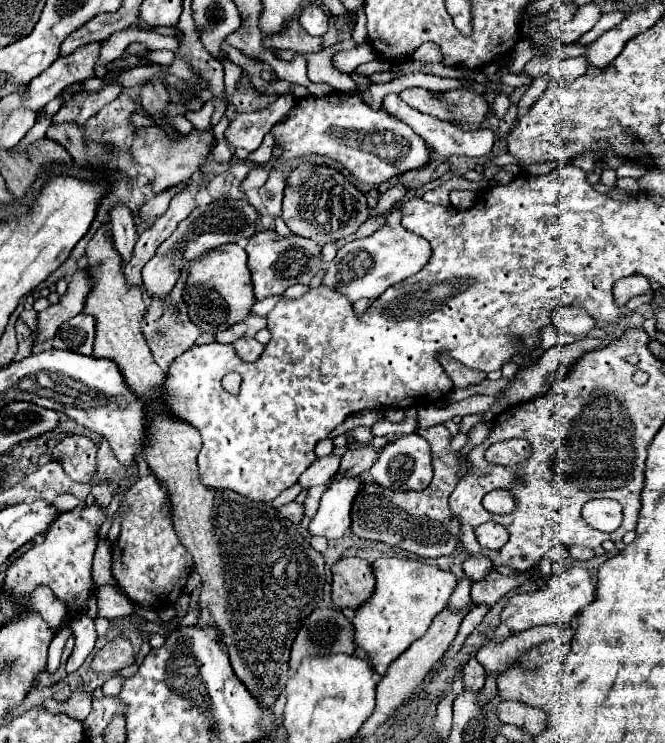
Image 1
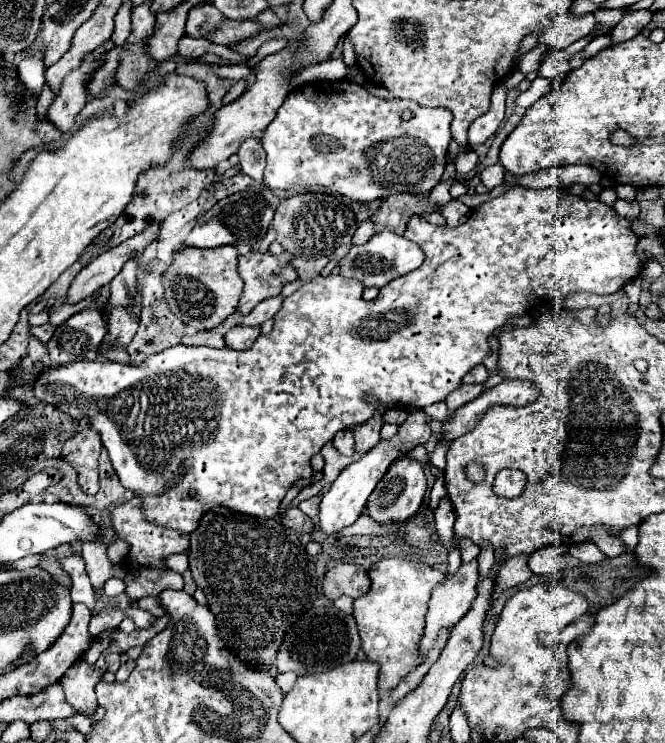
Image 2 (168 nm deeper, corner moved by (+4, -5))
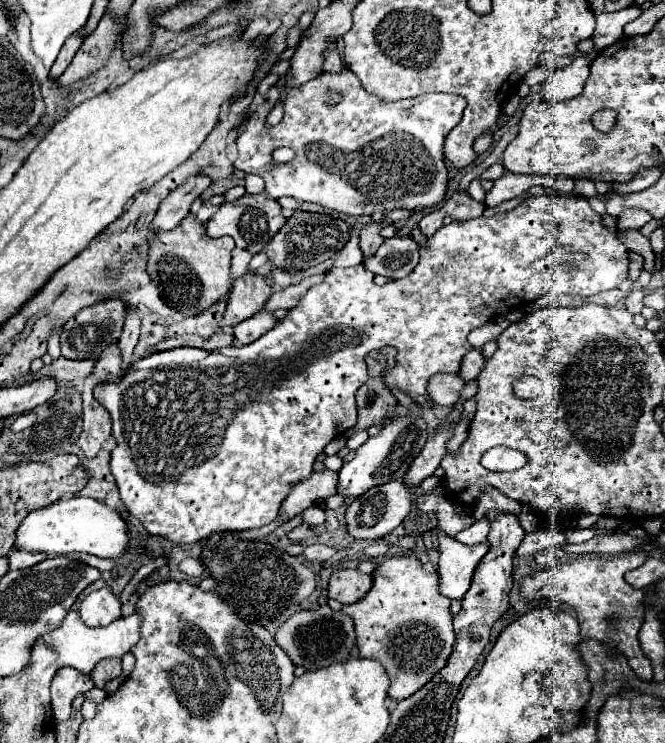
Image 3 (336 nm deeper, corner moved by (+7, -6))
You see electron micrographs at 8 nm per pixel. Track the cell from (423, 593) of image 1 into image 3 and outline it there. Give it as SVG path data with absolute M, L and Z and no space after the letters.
M401 556L401 558L387 558L379 568L373 572L373 588L365 594L365 598L357 600L355 604L343 606L343 612L353 618L355 634L357 634L357 648L361 658L379 660L391 680L389 696L395 700L403 700L417 690L421 690L443 666L447 664L453 644L455 632L451 624L451 610L449 598L439 594L437 590L439 574L425 572L421 562L415 556Z

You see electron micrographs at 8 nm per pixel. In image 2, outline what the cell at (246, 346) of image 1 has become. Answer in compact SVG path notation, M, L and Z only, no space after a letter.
M232 327L226 333L224 341L226 341L226 347L240 351L240 349L250 349L258 335L260 335L260 327Z

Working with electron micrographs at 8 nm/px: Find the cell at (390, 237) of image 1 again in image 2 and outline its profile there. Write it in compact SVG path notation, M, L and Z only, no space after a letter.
M382 231L382 233L376 233L364 245L352 245L350 251L338 261L338 267L340 267L342 277L360 281L366 289L368 287L382 289L388 281L418 269L422 265L422 261L424 261L424 251L414 241L408 241L406 237L396 235L392 231Z

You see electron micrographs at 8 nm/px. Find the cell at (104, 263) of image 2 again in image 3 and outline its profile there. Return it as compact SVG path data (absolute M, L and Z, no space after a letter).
M201 174L187 178L187 182L183 182L177 190L173 190L173 194L169 194L161 202L161 206L153 218L153 224L151 224L151 232L173 230L189 214L191 202L195 198L199 198L209 184L211 184L211 178L205 178Z

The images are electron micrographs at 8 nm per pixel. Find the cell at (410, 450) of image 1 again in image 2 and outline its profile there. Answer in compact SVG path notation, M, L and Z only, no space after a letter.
M402 455L388 467L388 473L384 473L380 483L372 491L372 495L366 503L366 511L376 523L406 521L420 509L424 493L426 493L426 477L424 477L422 463L412 459L410 455Z

